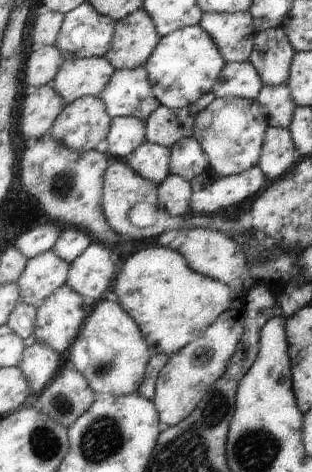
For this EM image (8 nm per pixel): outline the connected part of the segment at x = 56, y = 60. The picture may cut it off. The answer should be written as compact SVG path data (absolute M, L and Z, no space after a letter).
M56 46L34 47L26 59L26 85L38 88L50 85L63 61L62 53Z

